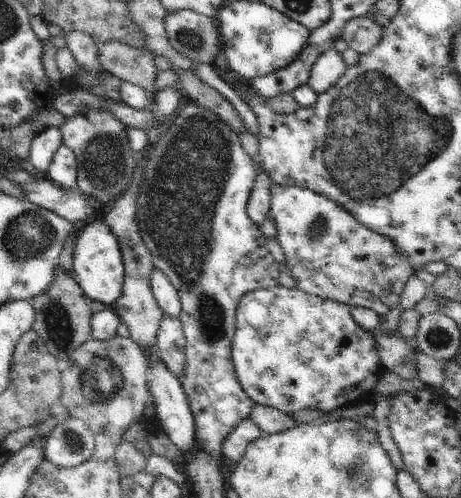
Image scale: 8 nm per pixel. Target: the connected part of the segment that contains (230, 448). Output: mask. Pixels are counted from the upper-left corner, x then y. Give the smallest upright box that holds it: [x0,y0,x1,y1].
[222,418,265,464]

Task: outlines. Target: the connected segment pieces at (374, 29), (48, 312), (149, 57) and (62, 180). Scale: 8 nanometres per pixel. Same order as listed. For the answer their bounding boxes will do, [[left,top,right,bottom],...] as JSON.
[[341,14,384,54],[31,264,92,360],[99,41,159,101],[45,143,77,189]]

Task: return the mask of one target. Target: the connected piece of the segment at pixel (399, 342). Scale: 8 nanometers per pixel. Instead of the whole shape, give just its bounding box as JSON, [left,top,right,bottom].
[372,328,417,379]

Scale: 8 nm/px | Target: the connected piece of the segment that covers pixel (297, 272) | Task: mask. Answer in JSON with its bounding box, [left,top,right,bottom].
[269,184,415,316]

